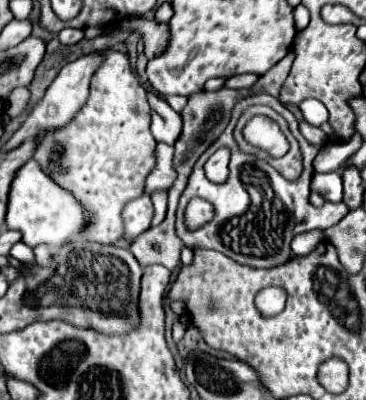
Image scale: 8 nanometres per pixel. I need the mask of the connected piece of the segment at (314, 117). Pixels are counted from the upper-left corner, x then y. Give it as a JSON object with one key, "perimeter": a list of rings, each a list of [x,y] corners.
{"perimeter":[[[307,99],[305,103],[299,105],[301,113],[303,113],[303,119],[309,123],[309,125],[315,125],[319,127],[321,123],[327,121],[327,107],[323,103],[319,103],[317,99]]]}

